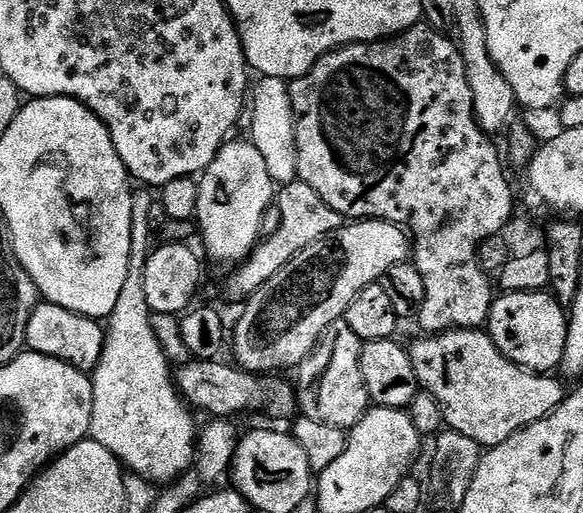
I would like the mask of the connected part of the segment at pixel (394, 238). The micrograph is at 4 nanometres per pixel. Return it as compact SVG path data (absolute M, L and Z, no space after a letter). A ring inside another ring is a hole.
M361 219L348 222L333 233L313 241L301 253L297 253L280 271L257 293L246 300L247 308L243 316L233 323L233 347L235 359L244 371L252 373L287 373L287 370L298 368L311 356L312 349L319 343L320 337L339 319L347 314L348 305L369 285L382 280L389 265L401 265L408 262L413 255L413 243L408 232L384 219Z

